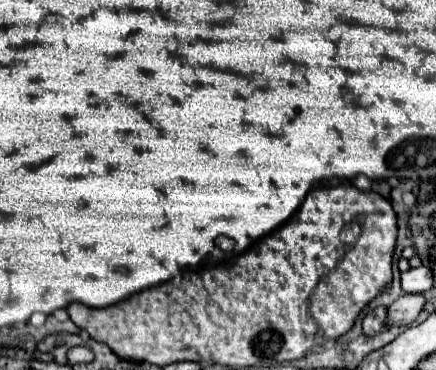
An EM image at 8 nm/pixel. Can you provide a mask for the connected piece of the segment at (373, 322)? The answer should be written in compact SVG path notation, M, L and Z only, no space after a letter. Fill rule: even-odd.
M384 306L374 308L370 314L364 316L364 320L362 320L362 332L366 336L374 336L374 334L382 332L384 330L384 318L386 318L386 308Z

